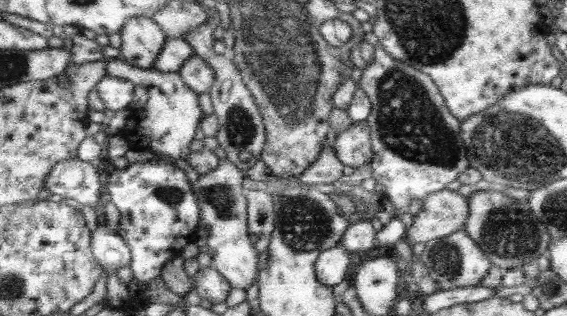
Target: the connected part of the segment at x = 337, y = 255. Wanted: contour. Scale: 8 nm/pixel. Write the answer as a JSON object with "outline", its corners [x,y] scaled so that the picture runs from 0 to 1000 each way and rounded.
{"outline":[[[584,785],[563,807],[557,829],[557,864],[570,896],[587,908],[608,886],[616,842],[619,842],[619,816],[610,785]]]}

